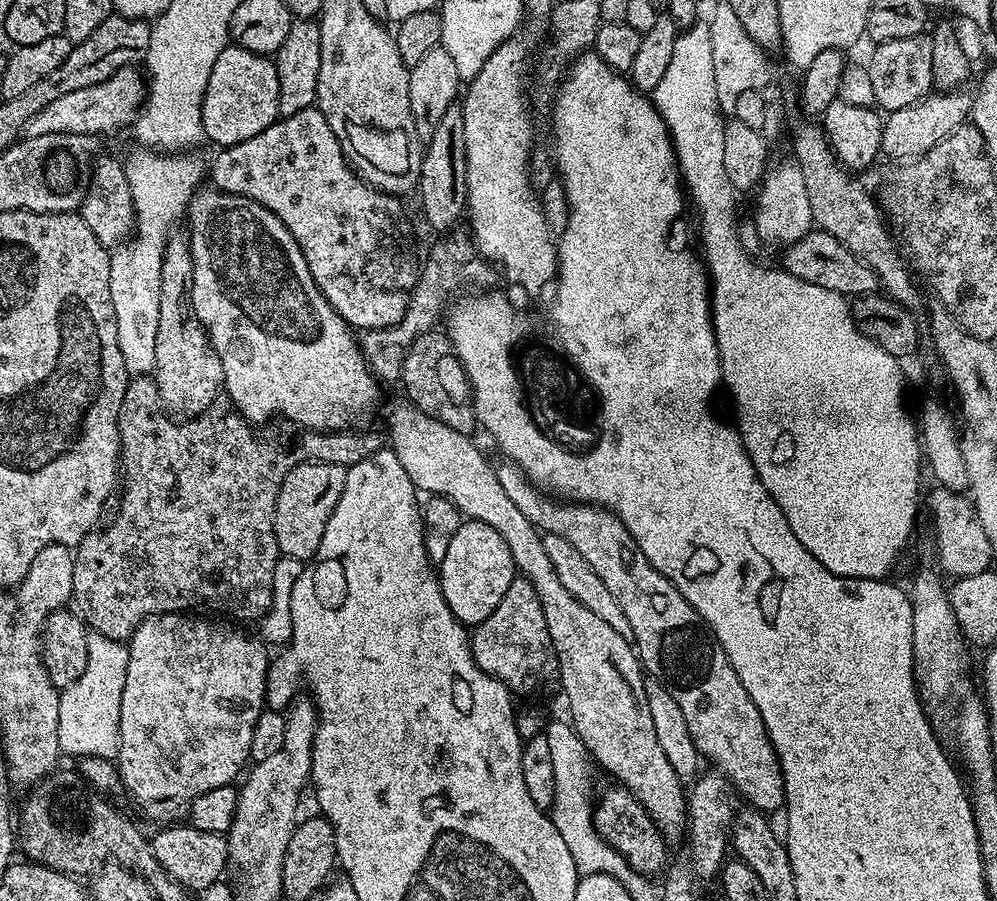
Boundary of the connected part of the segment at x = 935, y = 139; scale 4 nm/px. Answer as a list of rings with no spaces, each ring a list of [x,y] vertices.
[[[968,90],[929,94],[917,104],[887,113],[880,143],[881,153],[895,162],[907,162],[925,156],[930,149],[938,146],[938,142],[945,140],[954,129],[969,119],[973,99],[973,93]]]

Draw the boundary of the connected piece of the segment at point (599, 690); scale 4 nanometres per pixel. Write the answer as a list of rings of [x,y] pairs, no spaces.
[[[403,403],[389,414],[388,432],[386,431],[390,450],[396,455],[398,462],[402,462],[402,470],[410,474],[421,493],[445,496],[447,500],[454,502],[461,517],[486,522],[488,526],[494,526],[502,534],[502,538],[506,538],[506,546],[510,546],[517,573],[532,583],[538,594],[538,602],[542,602],[542,614],[546,614],[546,630],[550,630],[550,642],[560,663],[560,687],[563,695],[568,695],[568,708],[572,711],[570,723],[586,746],[589,757],[599,767],[601,764],[616,779],[613,781],[617,785],[632,793],[632,797],[650,814],[665,841],[683,841],[689,819],[686,784],[678,774],[674,774],[674,766],[670,766],[670,761],[666,759],[666,754],[654,734],[654,718],[650,718],[650,702],[646,702],[644,689],[646,673],[635,647],[629,640],[622,638],[618,630],[613,630],[608,623],[602,622],[602,618],[593,614],[574,594],[570,594],[566,586],[562,586],[562,581],[559,580],[558,574],[554,574],[554,565],[546,554],[540,529],[532,525],[530,518],[526,518],[526,514],[522,514],[522,510],[514,506],[506,490],[502,490],[502,482],[498,482],[493,461],[490,462],[484,457],[483,450],[471,440],[473,437],[466,432],[450,430],[446,422],[438,422],[411,403]]]

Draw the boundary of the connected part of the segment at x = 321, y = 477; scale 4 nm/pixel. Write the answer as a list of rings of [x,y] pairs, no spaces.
[[[306,460],[286,474],[282,490],[278,490],[274,514],[274,534],[283,555],[305,562],[316,555],[318,546],[322,546],[322,534],[326,534],[326,522],[330,522],[330,514],[334,514],[338,498],[342,498],[347,473],[347,468],[337,464]]]

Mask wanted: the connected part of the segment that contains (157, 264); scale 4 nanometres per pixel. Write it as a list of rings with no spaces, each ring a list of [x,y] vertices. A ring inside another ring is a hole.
[[[136,152],[124,164],[124,173],[130,182],[130,194],[134,198],[134,214],[136,215],[136,227],[134,235],[123,246],[115,249],[111,253],[112,261],[110,262],[110,298],[114,302],[114,318],[118,326],[118,346],[122,350],[122,362],[126,366],[129,377],[135,378],[138,376],[149,375],[153,371],[154,364],[154,338],[158,335],[158,298],[160,297],[160,287],[162,286],[162,258],[166,250],[166,242],[170,235],[172,223],[176,219],[185,215],[186,209],[194,195],[194,191],[201,185],[200,181],[200,164],[192,156],[159,156],[156,152]]]

